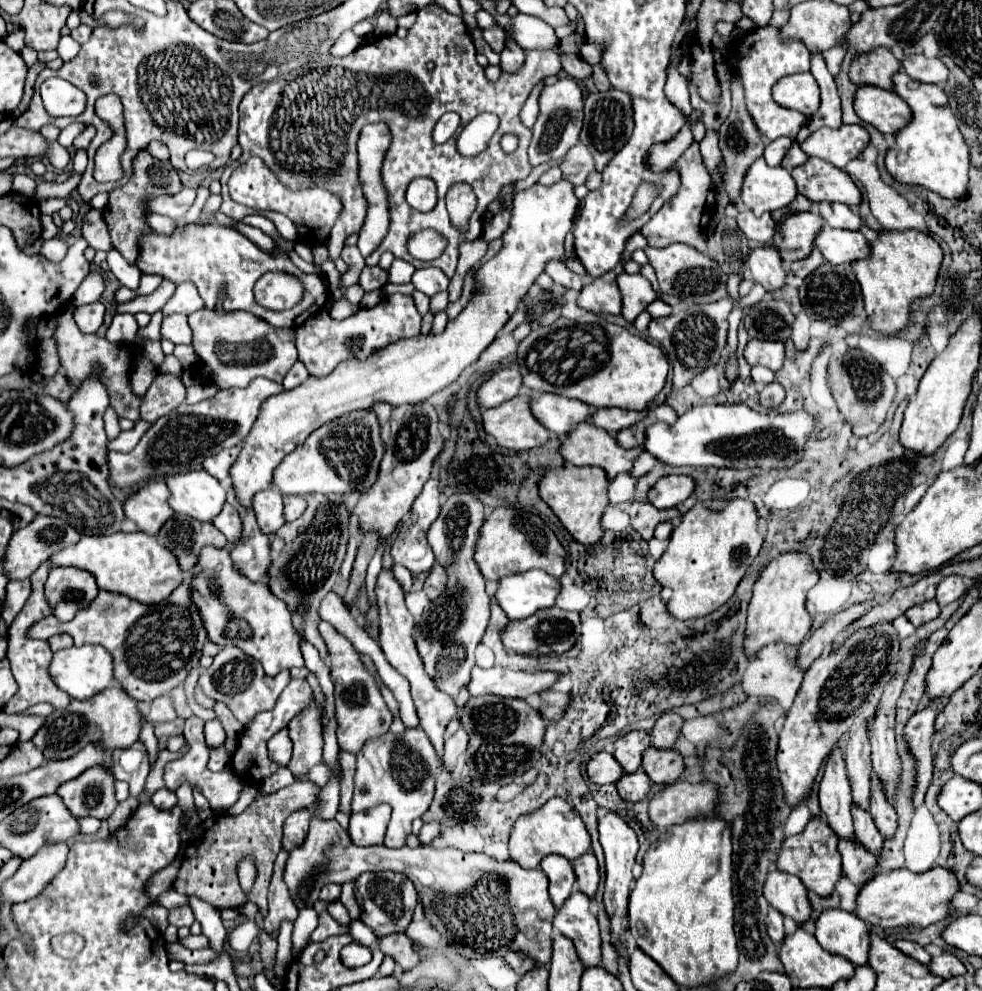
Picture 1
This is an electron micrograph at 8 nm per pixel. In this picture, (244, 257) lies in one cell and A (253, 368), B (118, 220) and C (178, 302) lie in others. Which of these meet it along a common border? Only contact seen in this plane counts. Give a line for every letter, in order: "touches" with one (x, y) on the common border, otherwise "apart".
A: touches (251, 313)
B: touches (138, 245)
C: touches (196, 288)

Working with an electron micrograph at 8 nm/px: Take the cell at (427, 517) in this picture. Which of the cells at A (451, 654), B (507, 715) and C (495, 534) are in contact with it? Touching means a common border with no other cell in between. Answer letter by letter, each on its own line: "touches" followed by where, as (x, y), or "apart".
A: touches (427, 533)
B: apart
C: apart

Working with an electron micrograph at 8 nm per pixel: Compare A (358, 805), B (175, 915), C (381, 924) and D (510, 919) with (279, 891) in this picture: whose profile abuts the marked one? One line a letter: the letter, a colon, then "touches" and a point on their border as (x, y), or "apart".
A: apart
B: apart
C: apart
D: touches (286, 885)

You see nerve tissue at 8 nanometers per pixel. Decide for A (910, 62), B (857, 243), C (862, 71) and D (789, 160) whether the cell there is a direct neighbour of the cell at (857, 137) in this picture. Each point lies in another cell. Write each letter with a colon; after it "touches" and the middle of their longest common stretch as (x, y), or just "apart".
A: apart
B: apart
C: apart
D: touches (802, 149)

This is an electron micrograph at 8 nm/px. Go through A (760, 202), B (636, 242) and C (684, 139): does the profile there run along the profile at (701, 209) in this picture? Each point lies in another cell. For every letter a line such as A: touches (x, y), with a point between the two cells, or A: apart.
A: apart
B: touches (644, 236)
C: touches (682, 153)

